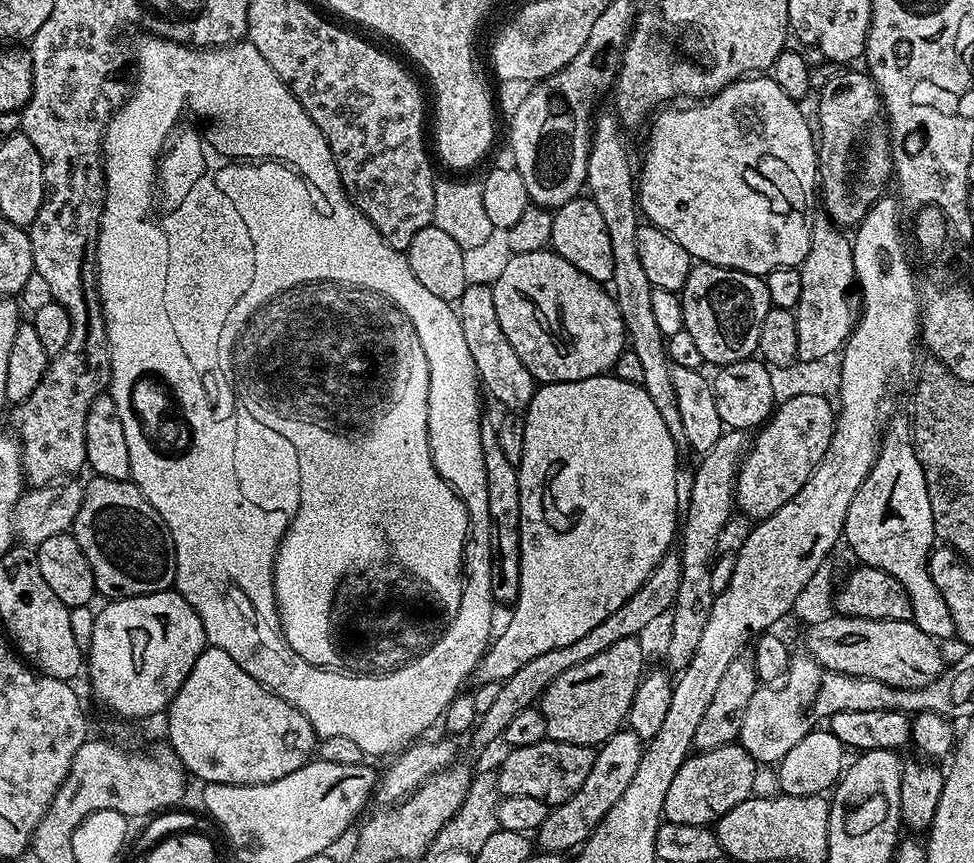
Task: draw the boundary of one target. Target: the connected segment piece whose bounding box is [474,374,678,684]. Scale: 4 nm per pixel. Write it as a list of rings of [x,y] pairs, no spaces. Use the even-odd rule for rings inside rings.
[[[605,374],[586,378],[578,382],[562,382],[561,384],[540,384],[523,413],[526,430],[526,446],[522,446],[522,458],[518,465],[520,473],[520,589],[516,603],[511,605],[512,617],[504,628],[504,633],[497,635],[488,645],[474,673],[480,684],[491,680],[503,682],[510,678],[530,658],[538,658],[538,654],[546,654],[546,650],[558,650],[558,646],[570,646],[570,642],[578,642],[589,630],[594,630],[598,622],[610,618],[622,602],[626,602],[650,578],[654,566],[673,547],[678,536],[678,516],[676,520],[676,452],[678,446],[666,430],[666,422],[662,422],[662,414],[658,414],[658,406],[650,399],[650,394],[639,384],[622,382],[615,374]]]

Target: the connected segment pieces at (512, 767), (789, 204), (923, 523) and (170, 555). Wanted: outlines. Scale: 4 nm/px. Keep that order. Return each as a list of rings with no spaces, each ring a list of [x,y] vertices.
[[[557,740],[534,742],[534,746],[513,748],[501,762],[496,781],[501,797],[538,798],[538,802],[555,806],[566,802],[586,782],[590,766],[594,766],[597,749],[587,744],[567,744]]]
[[[753,74],[742,80],[735,80],[703,102],[689,104],[692,104],[689,108],[665,107],[657,111],[651,121],[653,124],[648,132],[648,145],[644,148],[644,161],[638,164],[638,207],[643,219],[670,234],[670,238],[674,238],[674,242],[678,242],[682,250],[692,255],[693,261],[702,264],[733,268],[761,278],[767,276],[770,270],[778,270],[782,266],[799,266],[810,250],[812,196],[814,200],[818,192],[818,144],[814,139],[813,125],[812,128],[808,125],[808,120],[800,109],[801,105],[790,98],[790,94],[786,94],[786,90],[782,90],[782,86],[778,86],[778,82],[774,82],[768,74]]]
[[[907,415],[896,416],[889,424],[887,421],[874,466],[870,474],[866,474],[866,482],[858,486],[850,510],[846,510],[842,540],[852,547],[861,565],[886,570],[886,574],[902,582],[910,598],[911,621],[922,633],[937,642],[951,641],[955,637],[954,618],[950,618],[946,598],[942,598],[942,590],[934,586],[928,569],[928,555],[938,537],[926,478],[912,444],[912,425]]]
[[[93,475],[91,479],[92,481],[84,484],[84,501],[70,531],[78,546],[82,546],[82,554],[86,554],[90,570],[94,570],[97,593],[101,597],[108,596],[104,598],[113,601],[169,591],[176,582],[176,551],[162,514],[158,514],[158,510],[154,510],[154,506],[146,502],[142,490],[138,490],[131,479],[115,480],[97,475]]]

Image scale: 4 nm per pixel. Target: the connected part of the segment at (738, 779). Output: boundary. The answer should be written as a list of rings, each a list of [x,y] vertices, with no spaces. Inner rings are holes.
[[[739,742],[689,755],[688,759],[682,762],[682,766],[678,766],[678,774],[674,774],[670,782],[663,819],[686,826],[715,825],[716,821],[730,814],[730,810],[734,810],[738,802],[753,795],[756,771],[756,760]]]

